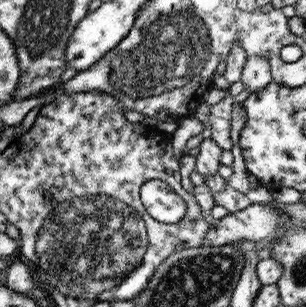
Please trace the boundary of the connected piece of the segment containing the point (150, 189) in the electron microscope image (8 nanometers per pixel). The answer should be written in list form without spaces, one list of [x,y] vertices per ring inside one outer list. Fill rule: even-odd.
[[[164,181],[143,182],[139,199],[145,211],[158,222],[174,224],[184,216],[185,202]]]

